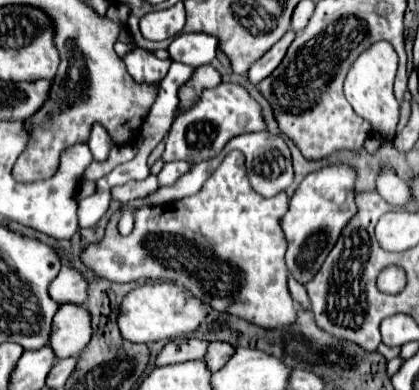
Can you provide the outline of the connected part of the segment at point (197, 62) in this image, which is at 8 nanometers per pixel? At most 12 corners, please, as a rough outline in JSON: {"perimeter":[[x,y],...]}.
{"perimeter":[[180,33],[168,45],[172,61],[212,63],[218,41],[206,33]]}

